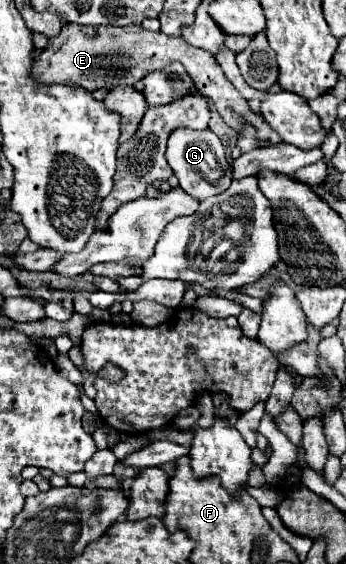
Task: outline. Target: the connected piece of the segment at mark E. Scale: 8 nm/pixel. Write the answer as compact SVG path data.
M64 24L60 34L48 40L48 46L36 56L34 60L34 82L42 84L74 84L82 86L90 92L94 90L112 90L118 86L134 86L140 78L144 78L148 72L162 70L170 62L180 62L186 72L190 74L194 86L198 92L202 92L206 98L210 98L224 118L224 122L236 130L244 130L244 122L256 128L256 138L260 146L274 146L276 142L282 142L270 126L266 126L266 120L252 112L248 106L248 100L232 86L232 82L224 76L220 64L212 54L208 54L202 48L190 46L180 36L166 36L162 32L148 32L142 26L80 26L80 24Z

